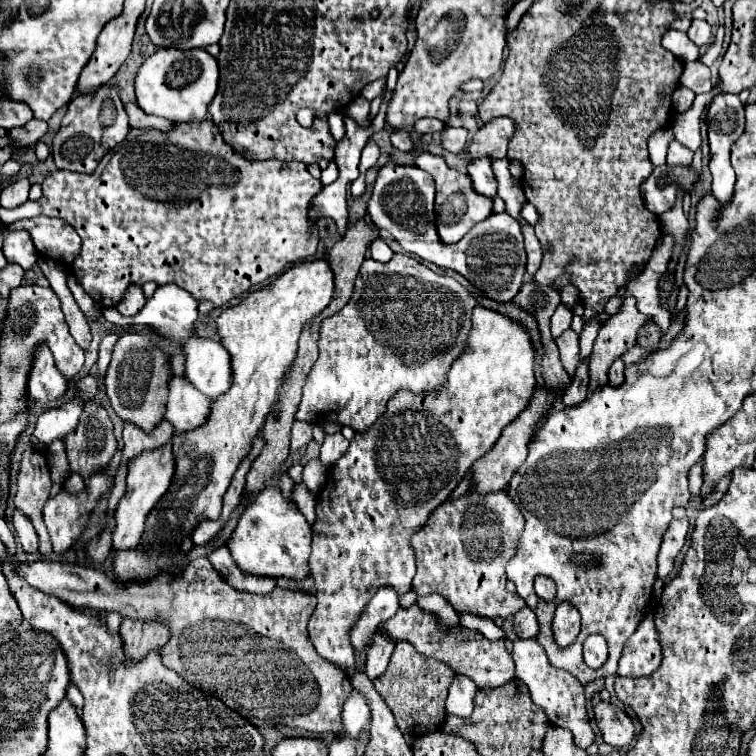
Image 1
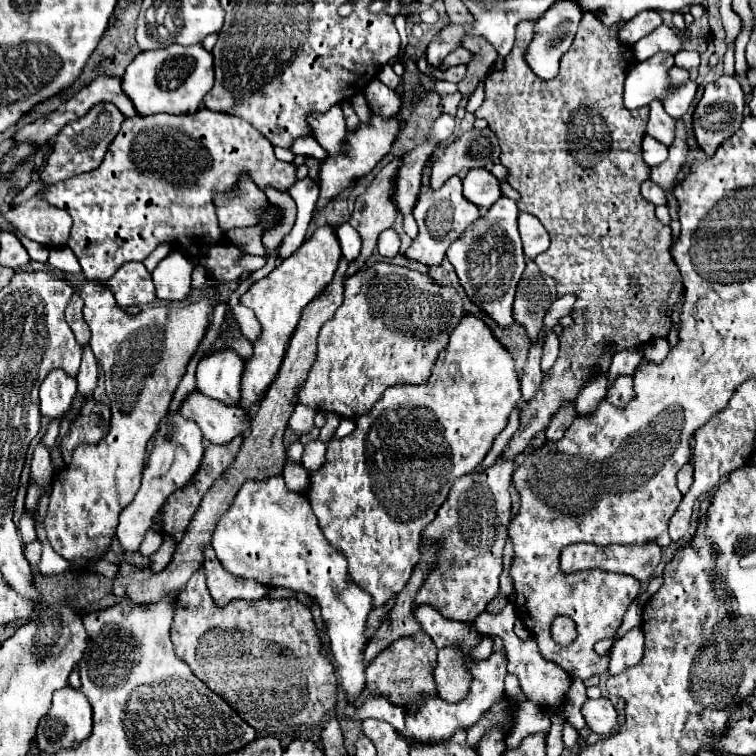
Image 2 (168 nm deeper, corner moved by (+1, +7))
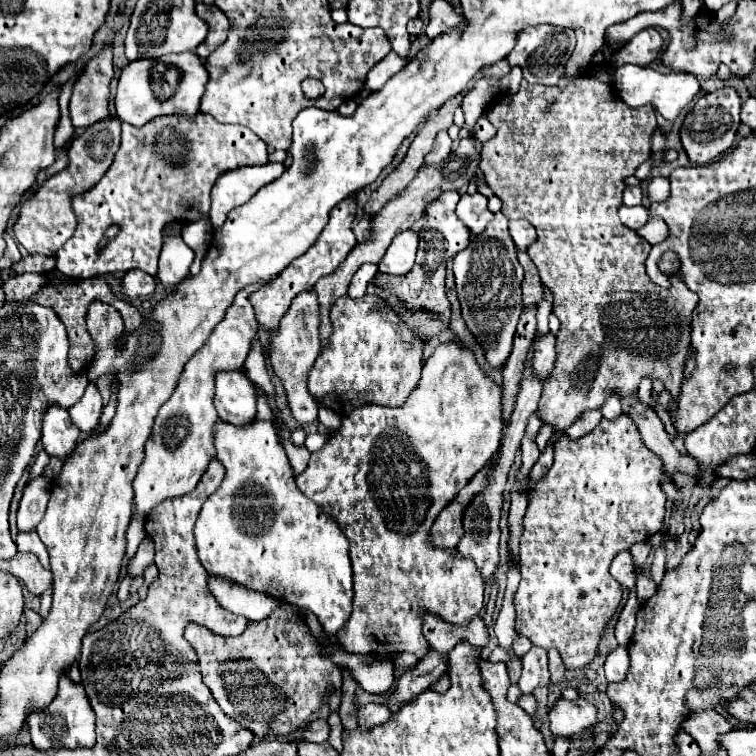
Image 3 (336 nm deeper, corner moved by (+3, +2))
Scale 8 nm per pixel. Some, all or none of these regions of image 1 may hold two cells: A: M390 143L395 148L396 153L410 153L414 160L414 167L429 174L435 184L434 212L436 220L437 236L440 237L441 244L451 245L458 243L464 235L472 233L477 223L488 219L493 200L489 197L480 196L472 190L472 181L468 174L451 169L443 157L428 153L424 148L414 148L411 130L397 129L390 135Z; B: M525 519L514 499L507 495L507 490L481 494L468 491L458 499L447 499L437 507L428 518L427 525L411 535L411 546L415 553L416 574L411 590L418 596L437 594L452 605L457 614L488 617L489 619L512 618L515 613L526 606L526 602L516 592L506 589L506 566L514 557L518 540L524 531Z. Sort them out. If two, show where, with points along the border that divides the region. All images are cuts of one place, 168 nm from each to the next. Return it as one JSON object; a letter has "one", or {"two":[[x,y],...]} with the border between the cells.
{"A":"one","B":"one"}

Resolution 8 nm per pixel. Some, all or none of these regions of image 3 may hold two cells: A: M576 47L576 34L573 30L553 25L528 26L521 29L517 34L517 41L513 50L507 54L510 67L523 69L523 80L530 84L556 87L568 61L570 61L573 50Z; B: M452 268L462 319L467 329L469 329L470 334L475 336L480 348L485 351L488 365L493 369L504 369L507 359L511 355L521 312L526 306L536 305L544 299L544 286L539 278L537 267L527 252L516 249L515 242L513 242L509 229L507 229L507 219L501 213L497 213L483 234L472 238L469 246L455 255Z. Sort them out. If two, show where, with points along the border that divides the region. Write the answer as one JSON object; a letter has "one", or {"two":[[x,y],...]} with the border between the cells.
{"A":"one","B":{"two":[[518,251],[516,256],[523,269],[521,299],[525,306]]}}

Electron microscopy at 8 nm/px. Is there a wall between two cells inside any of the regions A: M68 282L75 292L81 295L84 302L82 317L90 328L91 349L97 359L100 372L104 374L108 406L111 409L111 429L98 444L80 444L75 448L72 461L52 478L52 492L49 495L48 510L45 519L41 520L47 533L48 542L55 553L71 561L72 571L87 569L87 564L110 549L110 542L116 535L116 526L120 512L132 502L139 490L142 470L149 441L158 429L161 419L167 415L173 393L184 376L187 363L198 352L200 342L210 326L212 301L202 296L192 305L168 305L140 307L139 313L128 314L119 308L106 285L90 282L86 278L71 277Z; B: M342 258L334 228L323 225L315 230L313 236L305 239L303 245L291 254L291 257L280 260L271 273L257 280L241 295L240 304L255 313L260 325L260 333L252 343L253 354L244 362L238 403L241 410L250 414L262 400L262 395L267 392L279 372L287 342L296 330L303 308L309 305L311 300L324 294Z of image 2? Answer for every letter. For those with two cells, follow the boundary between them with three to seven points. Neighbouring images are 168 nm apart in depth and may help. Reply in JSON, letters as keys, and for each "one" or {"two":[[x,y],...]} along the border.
{"A":"one","B":"one"}

